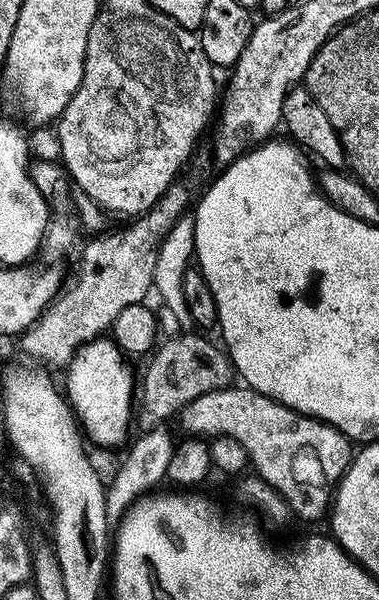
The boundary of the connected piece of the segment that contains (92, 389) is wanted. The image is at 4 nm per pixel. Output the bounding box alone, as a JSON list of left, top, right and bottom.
[64,338,135,448]

